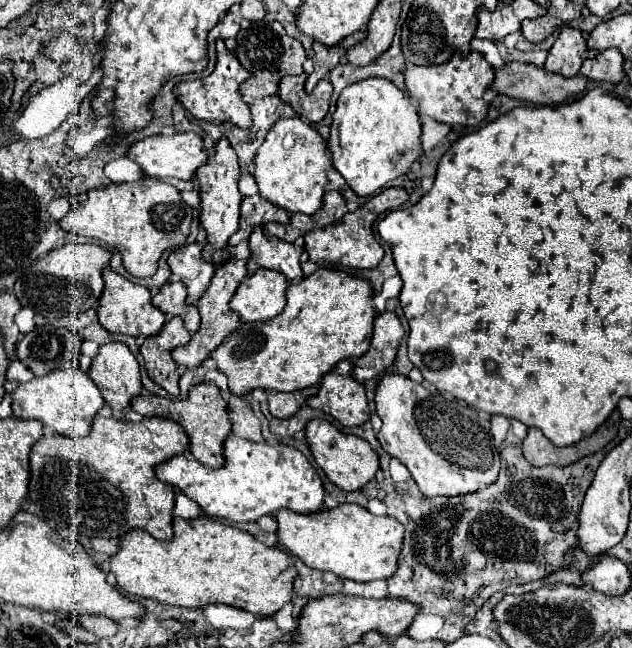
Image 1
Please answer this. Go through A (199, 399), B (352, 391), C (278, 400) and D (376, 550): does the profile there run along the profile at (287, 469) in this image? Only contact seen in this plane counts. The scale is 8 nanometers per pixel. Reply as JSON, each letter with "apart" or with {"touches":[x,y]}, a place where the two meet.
{"A":{"touches":[212,467]},"B":"apart","C":"apart","D":{"touches":[297,511]}}

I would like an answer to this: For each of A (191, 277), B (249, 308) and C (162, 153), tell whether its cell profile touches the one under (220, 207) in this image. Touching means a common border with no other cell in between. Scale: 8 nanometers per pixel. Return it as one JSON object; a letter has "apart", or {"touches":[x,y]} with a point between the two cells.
{"A":{"touches":[204,258]},"B":"apart","C":{"touches":[203,165]}}

